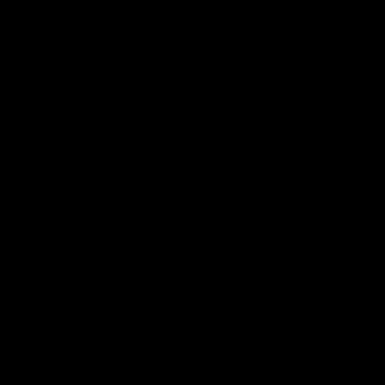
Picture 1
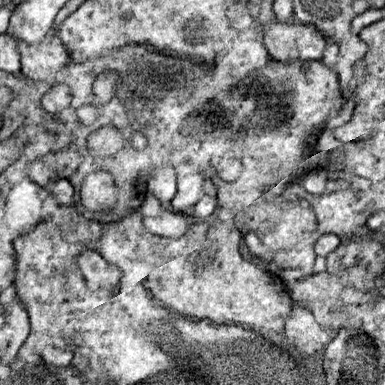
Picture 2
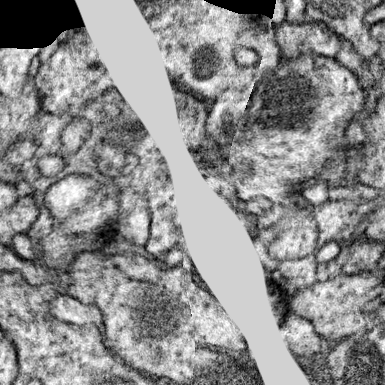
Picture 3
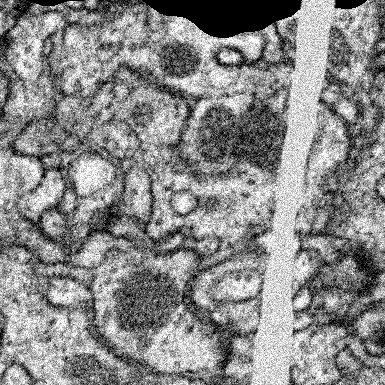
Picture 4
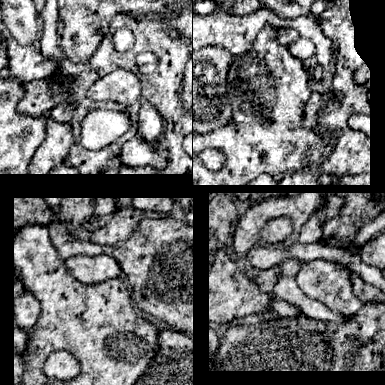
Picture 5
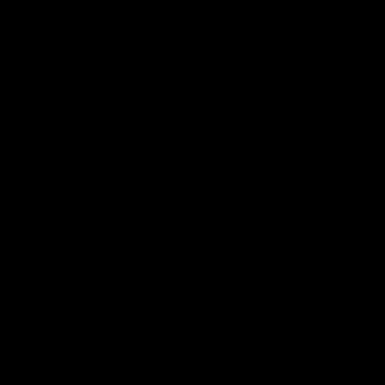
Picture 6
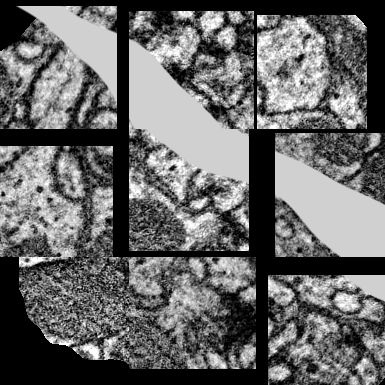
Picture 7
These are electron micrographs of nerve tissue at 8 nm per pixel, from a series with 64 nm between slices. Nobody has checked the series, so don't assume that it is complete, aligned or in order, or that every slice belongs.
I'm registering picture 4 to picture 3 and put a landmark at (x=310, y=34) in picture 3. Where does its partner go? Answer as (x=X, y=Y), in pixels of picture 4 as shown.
(x=285, y=72)

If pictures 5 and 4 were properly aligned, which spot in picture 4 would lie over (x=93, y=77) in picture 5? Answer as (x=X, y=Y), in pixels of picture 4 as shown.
(x=90, y=124)

